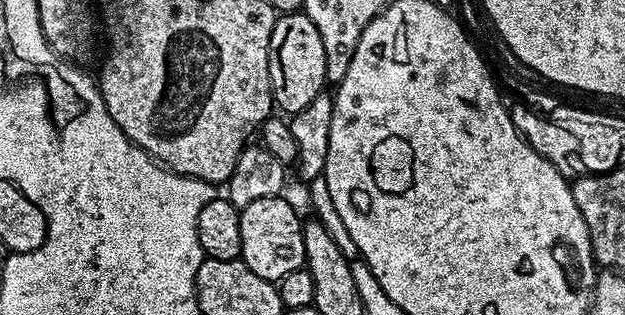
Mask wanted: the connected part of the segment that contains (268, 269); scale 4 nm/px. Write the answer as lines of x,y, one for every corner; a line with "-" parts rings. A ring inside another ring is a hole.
286,196
257,199
249,207
239,210
241,223
241,259
253,271
266,281
279,282
289,271
304,268
305,239
303,221
295,214
295,209
286,201

